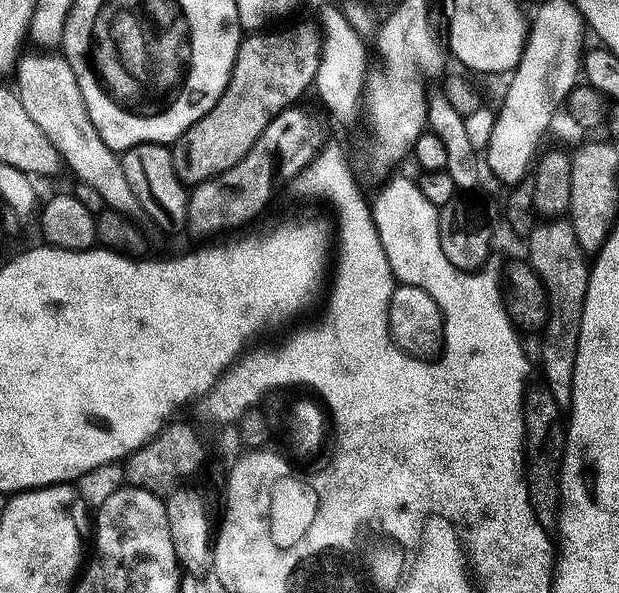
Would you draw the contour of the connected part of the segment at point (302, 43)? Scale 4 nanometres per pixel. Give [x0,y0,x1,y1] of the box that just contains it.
[172,25,322,188]

